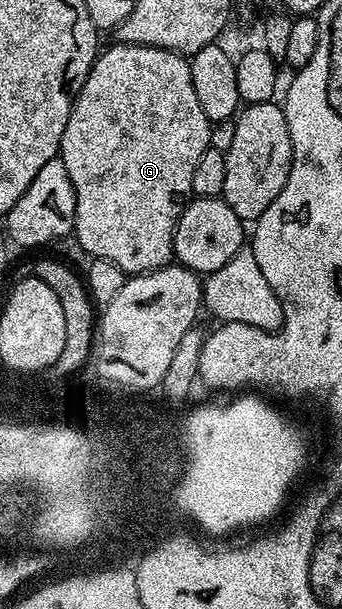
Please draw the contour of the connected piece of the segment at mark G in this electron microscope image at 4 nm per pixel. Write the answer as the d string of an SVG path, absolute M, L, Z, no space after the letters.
M113 43L113 48L108 48L97 55L96 60L92 64L92 69L88 72L88 77L84 79L84 84L80 87L80 91L75 93L72 113L66 122L66 130L62 134L62 142L60 143L60 155L58 157L66 166L66 174L70 174L70 182L74 186L74 194L76 195L76 226L74 234L78 238L78 242L82 242L82 246L88 251L89 257L97 260L105 260L106 262L114 262L114 266L121 268L125 274L141 276L144 272L153 272L159 268L167 268L173 263L172 255L172 239L174 238L174 230L178 218L184 212L184 205L188 203L192 196L192 183L194 182L194 170L198 166L198 158L202 158L202 154L210 147L212 142L212 124L206 118L206 114L202 110L202 106L198 106L198 94L194 91L194 78L192 77L192 65L189 57L180 55L179 52L172 52L169 48L151 48L150 46L142 46L141 44L121 44Z

